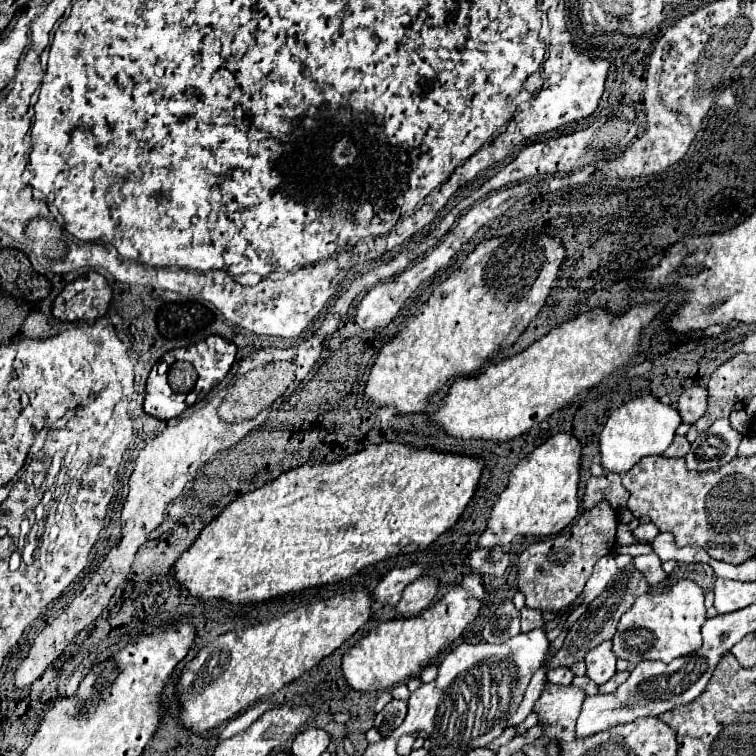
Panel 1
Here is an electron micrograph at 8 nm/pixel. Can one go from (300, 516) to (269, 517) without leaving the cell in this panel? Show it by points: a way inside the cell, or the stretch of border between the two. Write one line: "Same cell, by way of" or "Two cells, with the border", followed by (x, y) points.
Same cell, by way of (290, 514)

